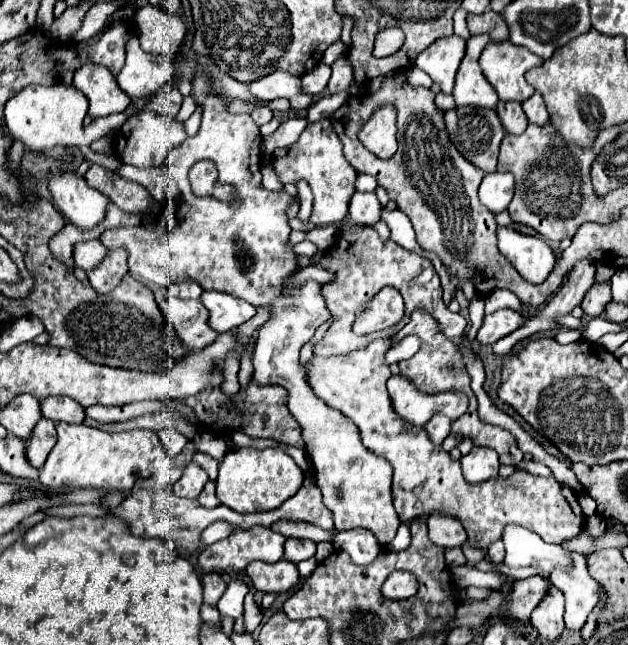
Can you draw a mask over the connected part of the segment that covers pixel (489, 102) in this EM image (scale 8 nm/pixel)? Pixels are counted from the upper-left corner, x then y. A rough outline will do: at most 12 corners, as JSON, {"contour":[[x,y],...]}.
{"contour":[[489,35],[467,39],[453,87],[457,105],[495,109],[497,93],[479,67]]}

